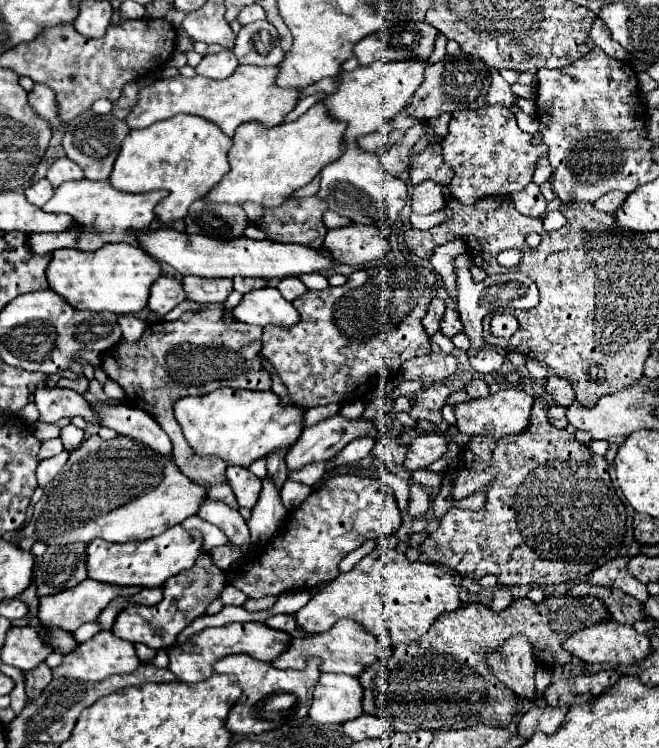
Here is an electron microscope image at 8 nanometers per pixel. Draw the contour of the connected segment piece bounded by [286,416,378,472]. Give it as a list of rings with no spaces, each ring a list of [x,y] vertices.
[[[340,416],[326,418],[310,428],[304,428],[298,442],[286,456],[286,466],[296,472],[308,464],[334,458],[348,442],[360,436],[376,436],[376,424],[372,420],[346,420]]]

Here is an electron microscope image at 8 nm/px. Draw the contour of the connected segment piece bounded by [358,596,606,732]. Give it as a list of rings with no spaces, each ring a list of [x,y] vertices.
[[[550,596],[544,598],[540,604],[530,602],[528,598],[514,600],[506,610],[496,612],[490,606],[482,602],[468,602],[462,604],[454,612],[444,612],[440,618],[434,620],[430,630],[414,642],[396,644],[394,652],[388,662],[376,662],[368,666],[360,676],[360,684],[364,688],[362,708],[364,714],[380,716],[388,722],[392,722],[394,732],[416,732],[416,730],[452,730],[452,728],[468,728],[474,724],[496,724],[506,728],[516,712],[516,694],[502,684],[492,684],[492,674],[484,666],[484,650],[494,650],[496,646],[504,644],[510,634],[522,632],[534,642],[536,650],[550,650],[556,654],[554,664],[562,664],[562,642],[568,640],[572,634],[582,630],[584,626],[590,626],[592,622],[606,620],[606,608],[604,604],[594,596],[584,598],[572,598],[572,596]]]

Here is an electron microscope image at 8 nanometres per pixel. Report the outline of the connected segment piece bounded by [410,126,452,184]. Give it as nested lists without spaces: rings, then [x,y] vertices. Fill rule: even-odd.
[[[428,126],[428,148],[420,154],[412,156],[412,166],[410,166],[410,182],[418,184],[424,180],[434,180],[438,184],[448,184],[452,180],[452,168],[442,160],[442,150],[440,150],[440,138],[432,132]]]

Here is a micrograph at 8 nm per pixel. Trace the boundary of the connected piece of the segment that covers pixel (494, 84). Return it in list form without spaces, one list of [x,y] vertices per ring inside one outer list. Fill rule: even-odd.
[[[490,68],[488,72],[490,72],[492,82],[490,82],[490,90],[488,90],[488,94],[486,94],[486,104],[488,104],[488,106],[494,106],[494,104],[512,106],[512,104],[516,104],[516,102],[514,102],[514,94],[512,94],[512,90],[510,90],[510,84],[500,76],[500,70]]]

